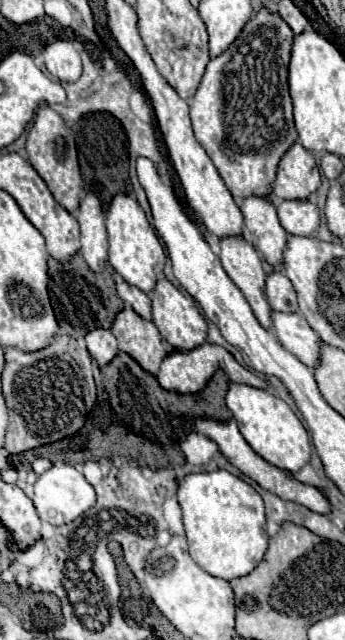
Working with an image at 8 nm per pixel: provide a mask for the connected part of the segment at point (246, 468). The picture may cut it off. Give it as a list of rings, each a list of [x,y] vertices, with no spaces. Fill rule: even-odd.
[[[195,420],[195,432],[209,436],[209,438],[219,446],[221,454],[223,454],[231,464],[235,464],[243,474],[247,474],[249,478],[253,478],[259,486],[263,486],[263,488],[275,492],[279,498],[291,500],[291,502],[297,502],[297,504],[303,504],[303,506],[307,506],[307,508],[311,508],[313,512],[319,512],[319,514],[327,514],[327,512],[329,512],[329,502],[327,502],[327,498],[325,498],[315,486],[301,484],[301,482],[293,480],[289,472],[283,472],[283,470],[271,466],[269,462],[265,462],[261,456],[257,456],[257,454],[253,452],[253,448],[251,448],[251,446],[245,442],[245,438],[241,436],[241,432],[239,432],[235,420],[227,420],[227,422]]]

